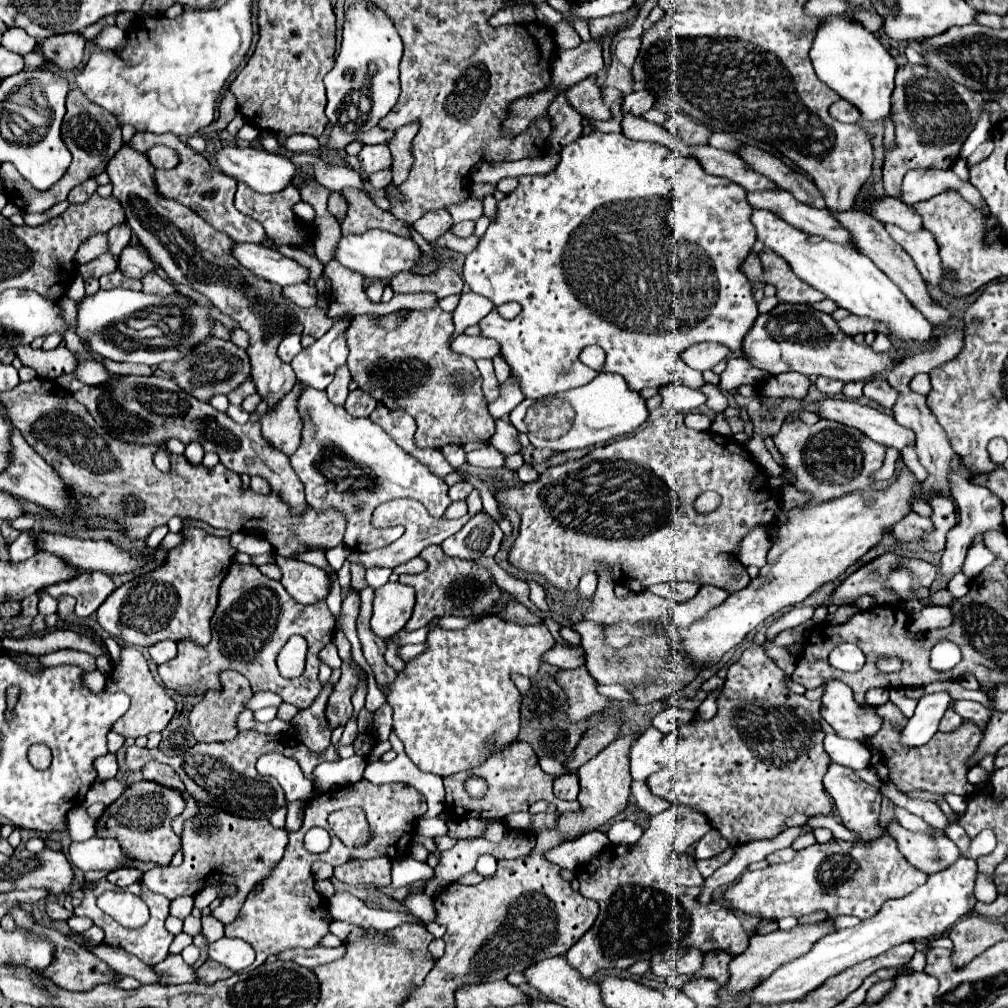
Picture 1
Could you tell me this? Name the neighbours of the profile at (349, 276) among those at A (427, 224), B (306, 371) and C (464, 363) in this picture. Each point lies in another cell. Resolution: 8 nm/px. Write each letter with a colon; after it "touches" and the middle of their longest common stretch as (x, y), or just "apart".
A: apart
B: touches (346, 312)
C: touches (366, 313)

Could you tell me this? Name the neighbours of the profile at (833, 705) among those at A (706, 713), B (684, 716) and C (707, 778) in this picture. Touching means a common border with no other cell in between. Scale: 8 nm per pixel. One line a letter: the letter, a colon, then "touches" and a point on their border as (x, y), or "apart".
A: apart
B: apart
C: touches (820, 708)

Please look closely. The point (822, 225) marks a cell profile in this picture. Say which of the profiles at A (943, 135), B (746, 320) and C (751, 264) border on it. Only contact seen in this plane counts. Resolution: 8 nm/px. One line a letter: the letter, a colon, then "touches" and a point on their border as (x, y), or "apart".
A: apart
B: touches (748, 202)
C: apart

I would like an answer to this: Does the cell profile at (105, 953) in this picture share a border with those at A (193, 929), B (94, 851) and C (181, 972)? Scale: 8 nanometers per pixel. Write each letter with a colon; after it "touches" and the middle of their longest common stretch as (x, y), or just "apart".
A: apart
B: apart
C: touches (157, 973)

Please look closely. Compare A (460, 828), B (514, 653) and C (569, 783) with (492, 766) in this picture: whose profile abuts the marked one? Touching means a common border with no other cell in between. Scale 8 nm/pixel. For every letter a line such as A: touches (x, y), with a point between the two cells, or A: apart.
A: touches (485, 817)
B: touches (469, 769)
C: touches (559, 797)

